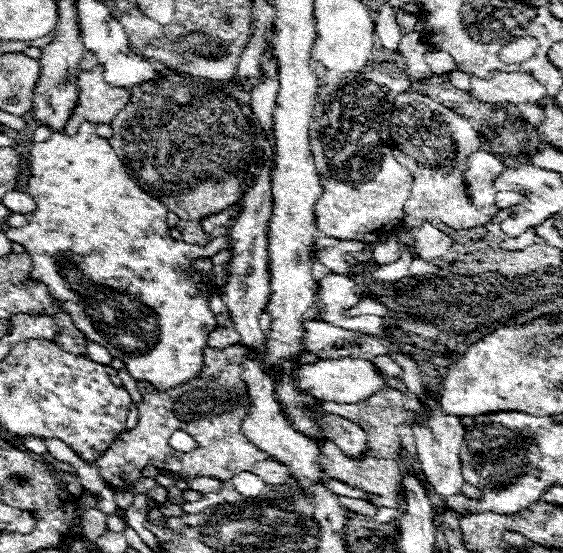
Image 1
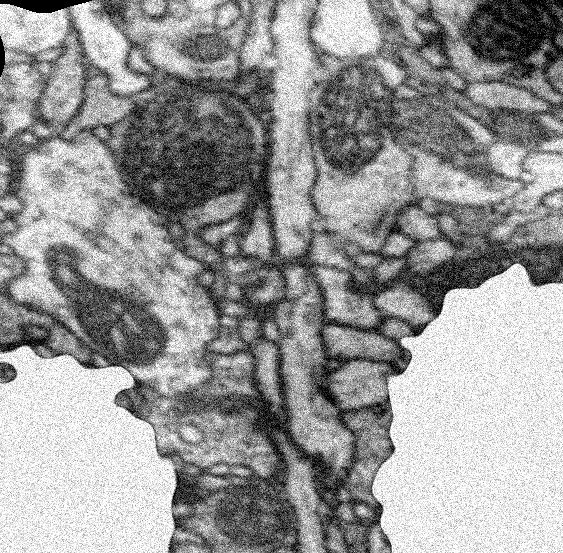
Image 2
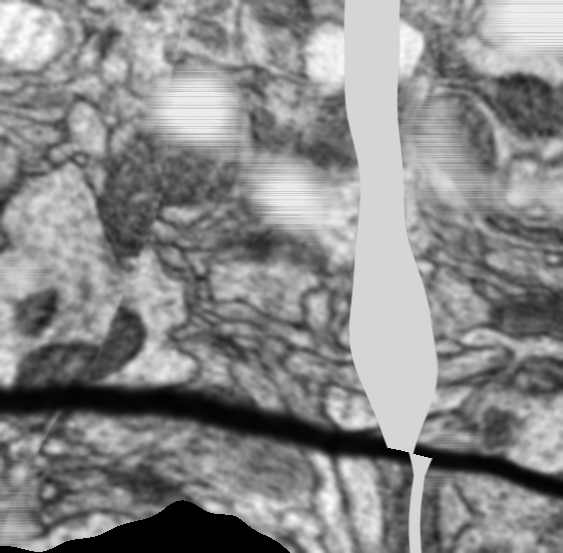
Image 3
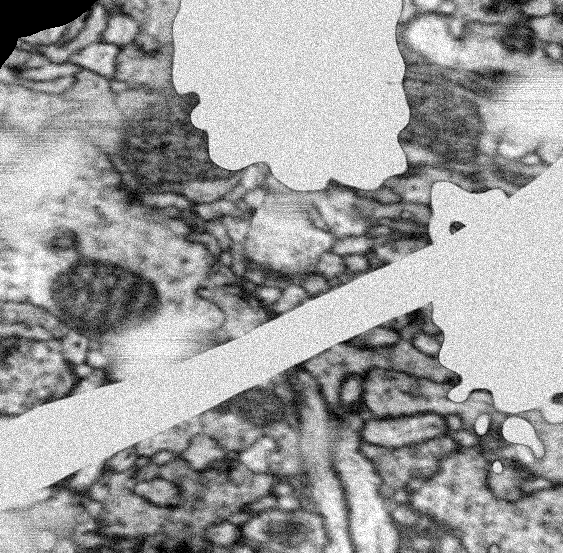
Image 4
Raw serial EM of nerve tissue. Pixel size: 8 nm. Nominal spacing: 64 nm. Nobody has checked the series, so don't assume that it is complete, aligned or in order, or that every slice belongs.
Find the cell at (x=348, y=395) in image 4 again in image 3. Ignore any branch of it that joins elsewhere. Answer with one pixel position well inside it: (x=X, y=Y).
(x=314, y=390)

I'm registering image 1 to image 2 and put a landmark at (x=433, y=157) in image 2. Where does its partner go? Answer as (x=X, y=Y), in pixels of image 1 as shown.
(x=427, y=176)

